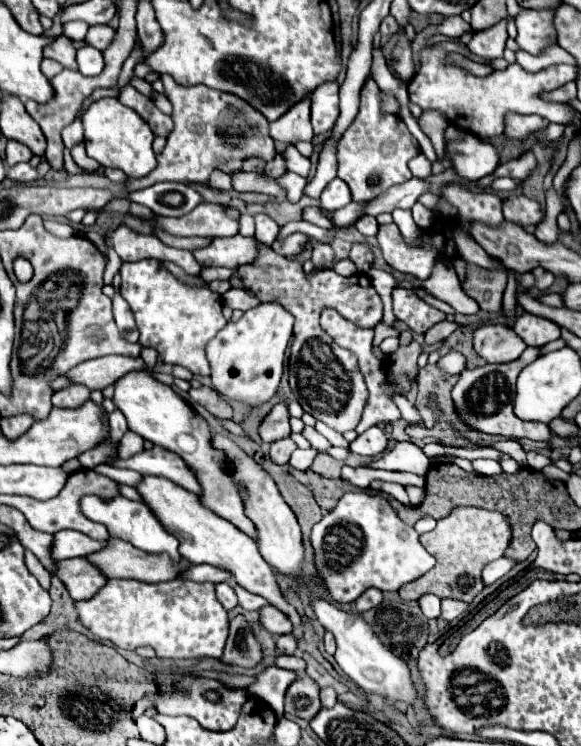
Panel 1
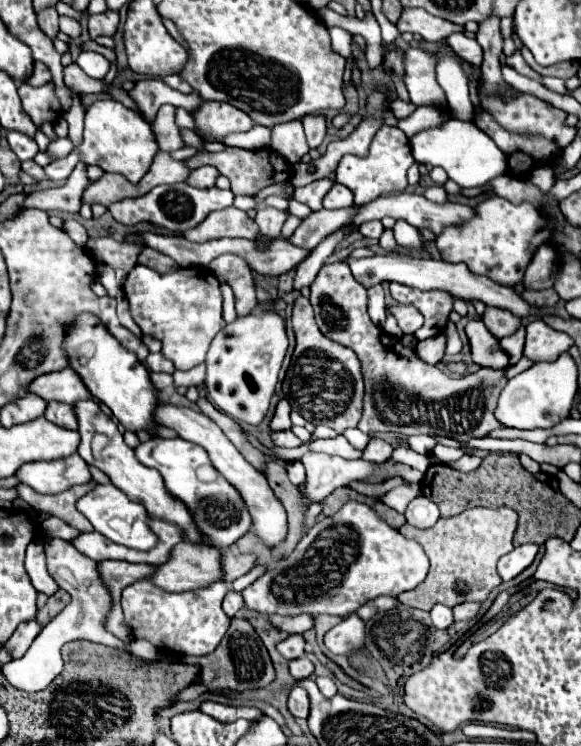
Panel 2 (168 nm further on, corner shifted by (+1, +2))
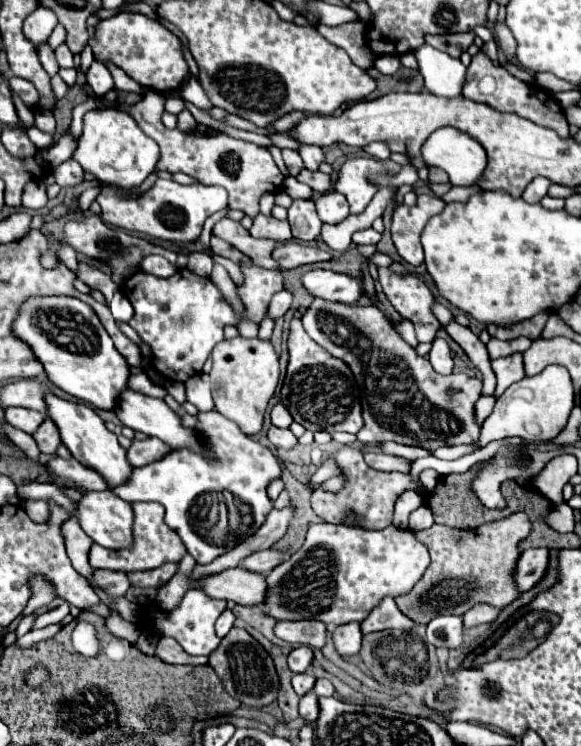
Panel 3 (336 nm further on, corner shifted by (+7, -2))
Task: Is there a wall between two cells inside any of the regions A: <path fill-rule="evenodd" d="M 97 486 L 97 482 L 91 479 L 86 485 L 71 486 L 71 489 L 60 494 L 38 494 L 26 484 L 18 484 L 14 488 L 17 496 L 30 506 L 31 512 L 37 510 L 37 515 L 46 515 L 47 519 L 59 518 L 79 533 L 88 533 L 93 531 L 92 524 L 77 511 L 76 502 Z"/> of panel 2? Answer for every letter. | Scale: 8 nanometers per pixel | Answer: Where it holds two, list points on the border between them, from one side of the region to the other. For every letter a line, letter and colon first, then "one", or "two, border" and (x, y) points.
A: one

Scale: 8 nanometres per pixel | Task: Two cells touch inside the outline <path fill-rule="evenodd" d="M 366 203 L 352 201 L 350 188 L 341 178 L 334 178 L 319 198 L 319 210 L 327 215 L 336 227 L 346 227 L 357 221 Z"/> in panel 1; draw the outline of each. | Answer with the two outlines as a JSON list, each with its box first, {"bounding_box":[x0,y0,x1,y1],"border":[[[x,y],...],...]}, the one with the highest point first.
[{"bounding_box":[319,178,353,211],"border":[[[334,178],[322,191],[319,207],[325,208],[327,211],[334,211],[344,208],[350,202],[353,202],[350,188],[341,178]]]},{"bounding_box":[319,202,366,227],"border":[[[350,202],[344,206],[344,208],[339,208],[334,211],[325,210],[325,208],[319,207],[319,210],[323,215],[327,215],[330,221],[333,222],[336,227],[346,227],[347,225],[351,225],[357,221],[360,213],[363,208],[366,207],[366,203],[355,203]]]}]

